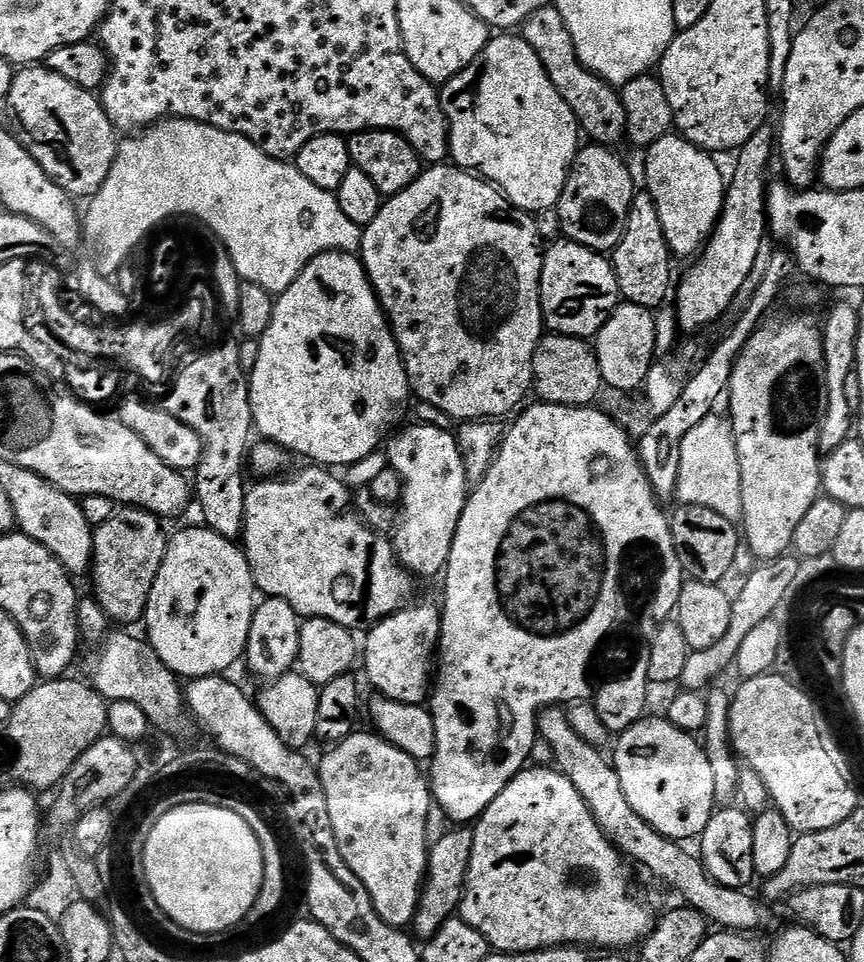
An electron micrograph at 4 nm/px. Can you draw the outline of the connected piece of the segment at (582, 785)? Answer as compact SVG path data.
M549 706L541 708L536 718L536 731L542 744L548 747L548 752L552 755L551 763L555 765L559 771L563 772L566 778L570 778L570 782L574 782L574 790L578 790L578 794L582 794L582 798L586 802L586 806L590 810L590 814L594 814L596 824L604 832L604 837L609 840L614 847L619 850L621 856L627 858L633 865L641 864L646 871L652 876L657 876L664 884L669 884L676 892L684 895L683 903L687 907L692 908L695 912L701 912L704 919L713 925L719 926L724 930L731 930L737 934L755 933L755 928L760 928L764 924L764 908L763 903L756 904L756 900L752 896L747 896L747 891L738 888L727 888L718 882L714 882L714 878L710 878L710 874L704 869L699 855L687 852L687 847L681 846L677 841L668 840L661 834L656 832L648 823L642 819L634 810L634 806L630 806L630 802L626 802L626 794L622 794L622 782L616 773L615 763L611 759L608 760L603 756L601 749L597 745L586 742L586 738L582 738L582 734L578 734L578 730L574 730L571 715L563 707Z

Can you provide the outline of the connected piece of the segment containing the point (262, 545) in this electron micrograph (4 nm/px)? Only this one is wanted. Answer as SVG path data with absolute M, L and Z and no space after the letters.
M304 467L308 468L293 476L261 479L256 482L260 484L253 488L251 485L246 491L242 551L256 587L265 597L290 602L301 618L326 618L349 630L370 629L380 620L393 616L413 599L414 577L396 557L389 537L387 540L379 536L374 529L367 528L352 516L336 516L332 503L336 500L336 492L345 490L345 481L339 475L331 476L327 467Z

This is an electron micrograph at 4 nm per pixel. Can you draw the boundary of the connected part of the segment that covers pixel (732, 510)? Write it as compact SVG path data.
M713 414L707 416L686 438L682 438L682 462L678 462L678 486L675 499L680 504L693 504L694 506L706 506L722 518L733 522L742 517L742 486L740 485L740 463L738 462L738 450L736 439L732 437L732 425L723 415Z

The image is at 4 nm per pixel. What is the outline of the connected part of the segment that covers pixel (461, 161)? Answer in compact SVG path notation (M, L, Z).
M493 35L489 39L488 45L482 50L482 54L478 54L478 58L474 58L474 62L470 62L470 66L466 66L466 70L462 70L454 78L450 78L447 84L439 89L439 93L440 104L444 107L444 116L448 119L448 151L455 167L463 168L487 180L488 183L496 185L515 208L520 208L529 214L556 207L568 181L568 172L572 169L576 153L581 147L582 133L580 125L574 118L574 110L570 110L570 106L566 106L566 98L562 98L562 94L558 94L558 90L554 90L554 82L550 82L550 74L546 74L542 62L538 62L538 54L534 54L534 50L526 43L523 35Z

